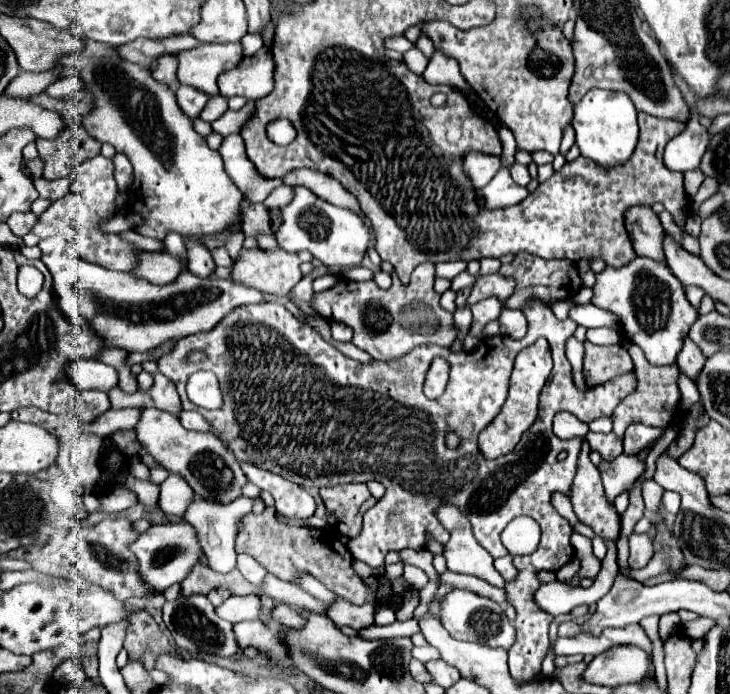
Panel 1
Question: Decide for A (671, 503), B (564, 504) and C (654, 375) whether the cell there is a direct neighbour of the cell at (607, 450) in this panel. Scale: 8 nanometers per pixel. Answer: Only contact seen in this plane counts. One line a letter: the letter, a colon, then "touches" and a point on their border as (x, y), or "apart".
A: apart
B: apart
C: touches (616, 435)

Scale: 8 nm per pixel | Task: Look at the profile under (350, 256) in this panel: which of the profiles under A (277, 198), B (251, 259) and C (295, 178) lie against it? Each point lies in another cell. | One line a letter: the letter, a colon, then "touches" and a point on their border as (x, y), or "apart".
A: touches (291, 200)
B: touches (298, 252)
C: touches (341, 207)

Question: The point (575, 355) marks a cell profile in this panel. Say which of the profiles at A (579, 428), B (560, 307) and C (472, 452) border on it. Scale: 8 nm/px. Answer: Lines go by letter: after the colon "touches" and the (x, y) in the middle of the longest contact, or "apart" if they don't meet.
A: apart
B: apart
C: touches (570, 368)

